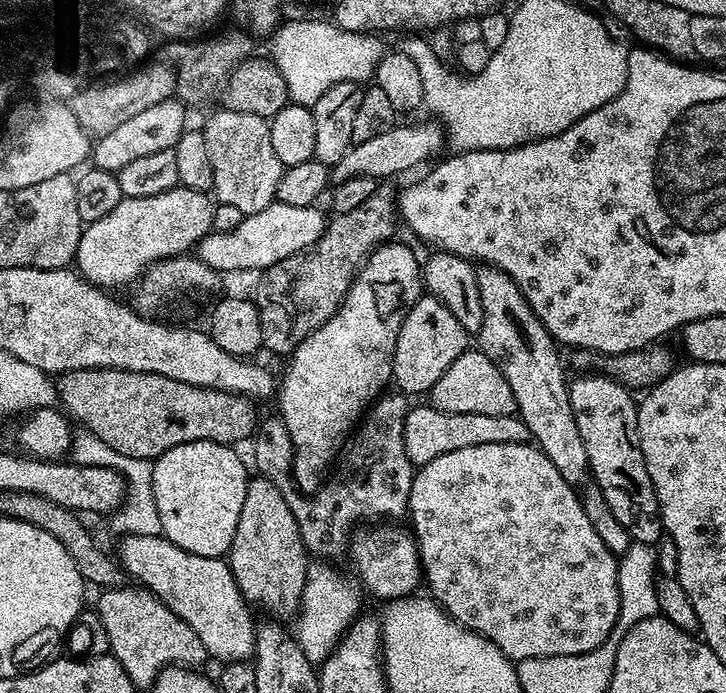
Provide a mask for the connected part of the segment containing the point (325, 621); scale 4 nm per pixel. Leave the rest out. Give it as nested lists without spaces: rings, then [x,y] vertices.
[[[312,562],[308,565],[308,577],[300,595],[300,611],[294,620],[296,642],[313,666],[324,663],[324,659],[332,654],[332,649],[340,643],[353,620],[362,612],[361,593],[356,593],[346,581],[339,580],[335,570],[328,565],[331,563],[320,563],[324,564]]]

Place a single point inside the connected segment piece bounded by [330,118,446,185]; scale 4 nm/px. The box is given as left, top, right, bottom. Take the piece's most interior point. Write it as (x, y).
(406, 146)

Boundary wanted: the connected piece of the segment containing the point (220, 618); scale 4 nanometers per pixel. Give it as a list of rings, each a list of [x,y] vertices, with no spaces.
[[[125,535],[121,540],[124,541],[120,544],[118,557],[120,568],[178,614],[178,618],[202,638],[202,646],[213,661],[248,662],[253,659],[257,621],[252,620],[253,609],[238,590],[238,582],[227,559],[190,554],[190,550],[174,546],[174,542],[165,540],[163,535]]]

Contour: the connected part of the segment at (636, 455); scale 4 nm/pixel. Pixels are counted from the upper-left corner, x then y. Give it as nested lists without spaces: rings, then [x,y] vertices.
[[[580,374],[577,380],[573,379],[568,386],[568,397],[570,398],[570,410],[574,410],[574,422],[578,422],[578,434],[582,434],[582,443],[586,445],[586,458],[588,459],[588,471],[591,479],[595,483],[599,484],[601,489],[609,490],[608,488],[617,488],[622,495],[628,496],[630,503],[636,507],[636,517],[630,520],[630,531],[632,534],[633,541],[637,544],[650,544],[653,546],[659,545],[661,536],[665,535],[664,523],[660,521],[660,507],[658,506],[658,498],[656,497],[656,491],[654,490],[654,482],[650,482],[650,470],[646,470],[646,458],[642,458],[642,450],[640,449],[640,435],[638,434],[638,414],[636,413],[638,404],[634,399],[632,401],[633,393],[629,391],[625,385],[621,384],[620,381],[612,379],[610,376],[603,374],[595,374],[596,376],[588,376],[592,374]]]

